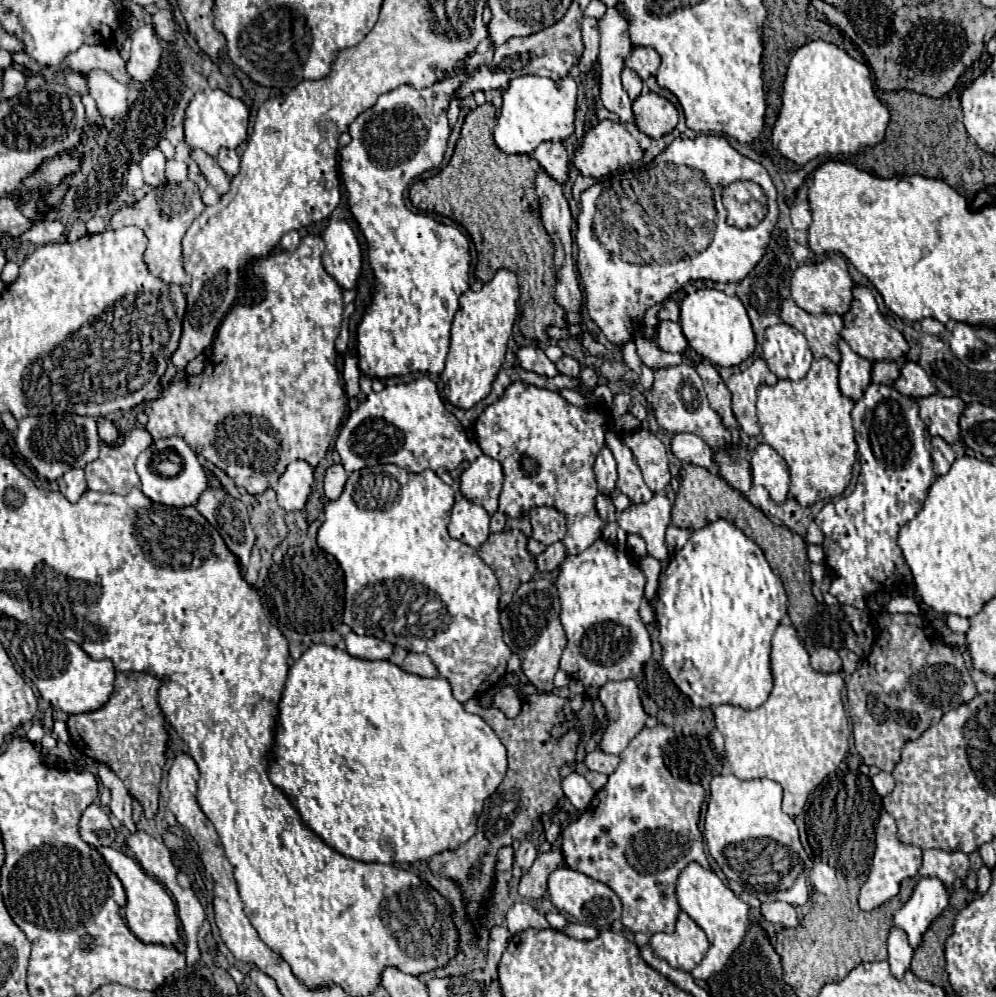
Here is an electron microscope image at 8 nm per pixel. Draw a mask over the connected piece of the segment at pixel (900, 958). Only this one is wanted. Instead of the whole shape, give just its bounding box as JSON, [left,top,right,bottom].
[888,928,914,980]

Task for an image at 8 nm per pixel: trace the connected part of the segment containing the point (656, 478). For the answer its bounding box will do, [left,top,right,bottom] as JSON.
[619,428,672,492]

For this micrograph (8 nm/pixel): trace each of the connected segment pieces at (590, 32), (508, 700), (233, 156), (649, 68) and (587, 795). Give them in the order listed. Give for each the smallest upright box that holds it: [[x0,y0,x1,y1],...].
[[578,18,600,72],[494,686,522,718],[216,148,240,178],[626,46,660,80],[562,772,594,810]]

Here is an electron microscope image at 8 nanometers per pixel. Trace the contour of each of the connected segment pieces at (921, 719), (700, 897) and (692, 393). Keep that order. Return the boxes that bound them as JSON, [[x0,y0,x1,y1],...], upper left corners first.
[[848,612,976,772],[676,864,750,980],[644,364,740,452]]

